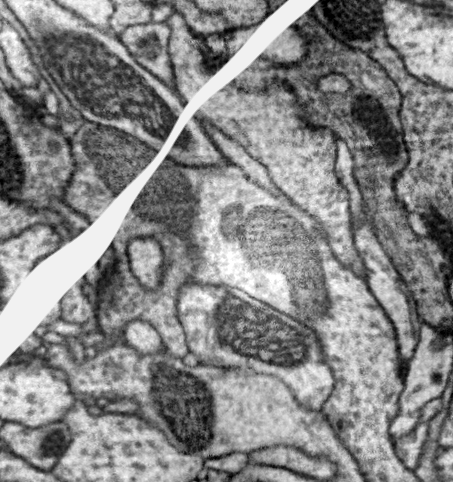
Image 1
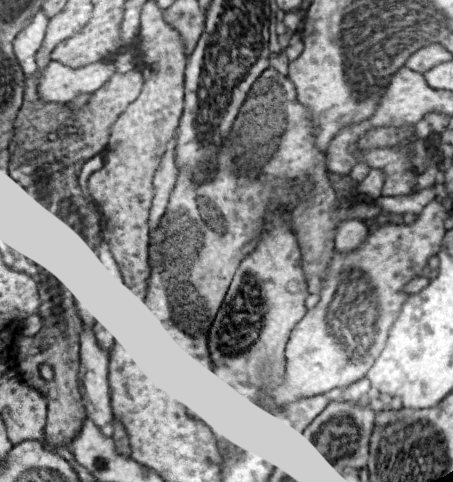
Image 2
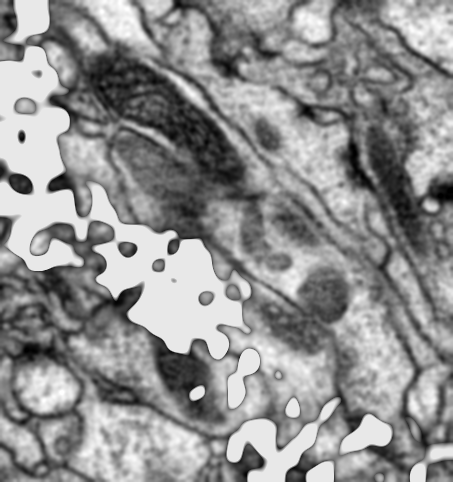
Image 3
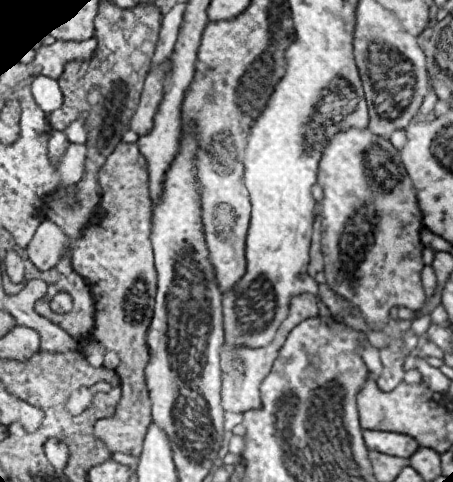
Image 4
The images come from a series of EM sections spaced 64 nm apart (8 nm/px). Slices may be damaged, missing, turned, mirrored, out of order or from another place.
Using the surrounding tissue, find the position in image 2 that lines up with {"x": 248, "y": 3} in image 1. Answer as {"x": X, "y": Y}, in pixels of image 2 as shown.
{"x": 72, "y": 45}

